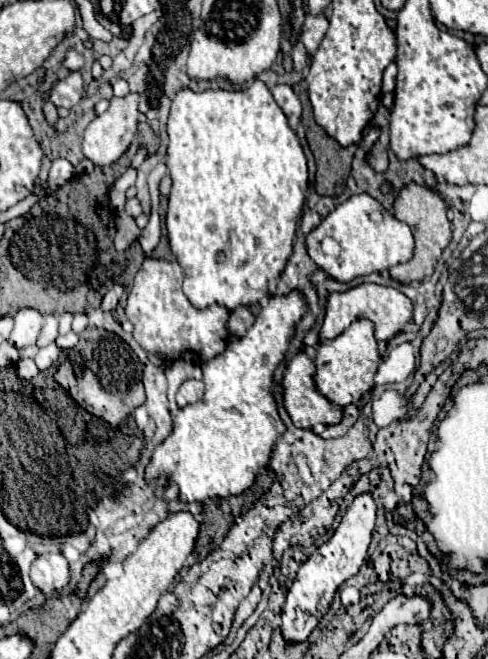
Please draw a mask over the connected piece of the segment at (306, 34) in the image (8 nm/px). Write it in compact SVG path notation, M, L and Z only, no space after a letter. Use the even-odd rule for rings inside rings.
M310 14L306 16L306 22L304 22L304 28L300 34L300 42L304 44L308 56L312 56L318 50L326 30L328 30L328 20L322 14L320 16L310 16Z

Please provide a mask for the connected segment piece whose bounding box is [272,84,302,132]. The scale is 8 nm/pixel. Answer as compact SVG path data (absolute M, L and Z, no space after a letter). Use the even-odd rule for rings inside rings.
M286 84L274 86L274 88L272 88L272 96L274 96L276 104L280 106L280 110L286 114L290 128L296 132L296 128L298 128L298 124L300 124L300 112L302 112L298 96L296 96L294 90L292 90L290 86L286 86Z

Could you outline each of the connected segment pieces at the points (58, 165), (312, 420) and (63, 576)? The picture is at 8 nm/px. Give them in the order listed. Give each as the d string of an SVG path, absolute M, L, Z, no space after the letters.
M64 158L54 160L52 168L50 168L50 174L48 174L48 192L54 192L58 186L68 182L74 176L74 172L76 170L68 160L64 160Z
M306 352L296 354L284 372L284 406L292 422L304 430L312 430L316 424L326 424L326 426L338 424L342 420L342 408L336 408L328 398L320 396L320 392L316 390L314 372L316 372L316 366L306 356Z
M42 554L32 564L30 578L34 586L44 594L52 594L56 590L68 588L70 582L68 562L62 554Z

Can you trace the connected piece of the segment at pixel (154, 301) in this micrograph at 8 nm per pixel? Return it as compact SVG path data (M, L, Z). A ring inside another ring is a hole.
M146 258L128 294L126 316L134 324L134 340L144 348L148 360L162 368L172 360L192 360L204 364L226 348L226 322L230 312L222 306L196 310L182 292L182 268L178 262Z

